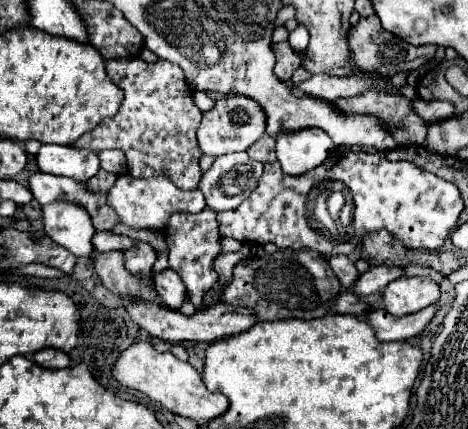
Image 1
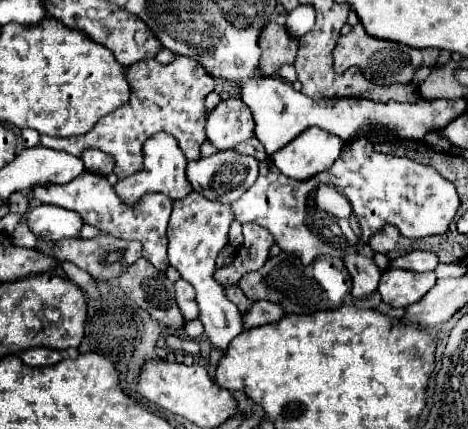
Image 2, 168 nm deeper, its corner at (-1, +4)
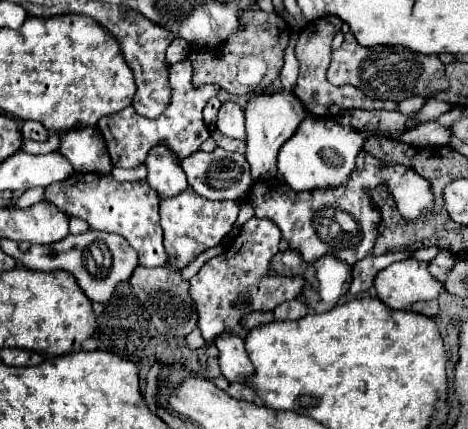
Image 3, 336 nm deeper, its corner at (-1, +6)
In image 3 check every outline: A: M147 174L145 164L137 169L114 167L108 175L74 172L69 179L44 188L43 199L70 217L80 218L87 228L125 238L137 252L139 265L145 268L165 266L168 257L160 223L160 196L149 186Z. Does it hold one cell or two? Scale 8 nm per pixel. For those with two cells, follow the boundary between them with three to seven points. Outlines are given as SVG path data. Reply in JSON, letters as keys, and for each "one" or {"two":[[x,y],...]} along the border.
{"A":{"two":[[110,174],[121,182],[145,179]]}}

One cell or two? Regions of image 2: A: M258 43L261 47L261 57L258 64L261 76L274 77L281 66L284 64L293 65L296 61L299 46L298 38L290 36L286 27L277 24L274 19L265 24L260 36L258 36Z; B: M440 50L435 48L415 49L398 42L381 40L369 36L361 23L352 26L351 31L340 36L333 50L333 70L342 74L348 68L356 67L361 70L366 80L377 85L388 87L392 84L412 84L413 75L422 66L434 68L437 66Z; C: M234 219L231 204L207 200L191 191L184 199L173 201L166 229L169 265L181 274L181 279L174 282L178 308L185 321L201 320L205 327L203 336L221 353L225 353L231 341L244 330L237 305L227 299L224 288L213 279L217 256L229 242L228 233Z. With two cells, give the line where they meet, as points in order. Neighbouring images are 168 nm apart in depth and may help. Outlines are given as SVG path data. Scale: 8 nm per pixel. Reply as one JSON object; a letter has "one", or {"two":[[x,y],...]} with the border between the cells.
{"A":"one","B":"one","C":{"two":[[181,278],[194,290],[195,301],[199,310],[198,318]]}}

